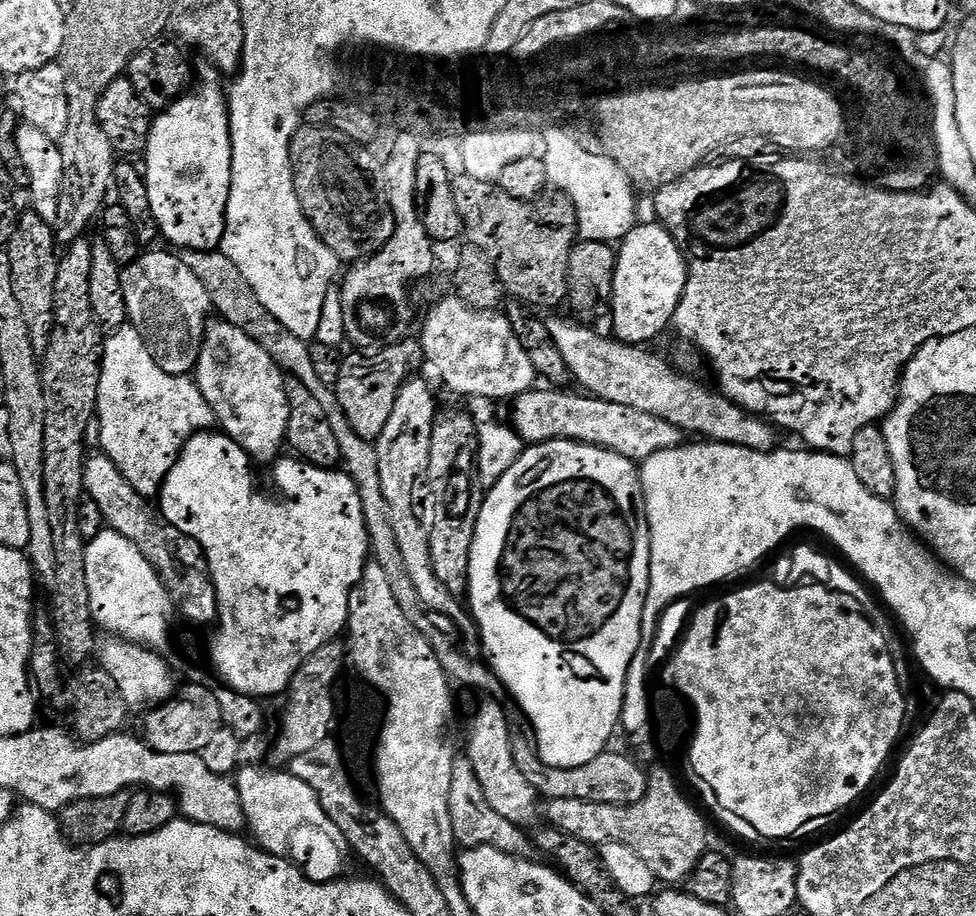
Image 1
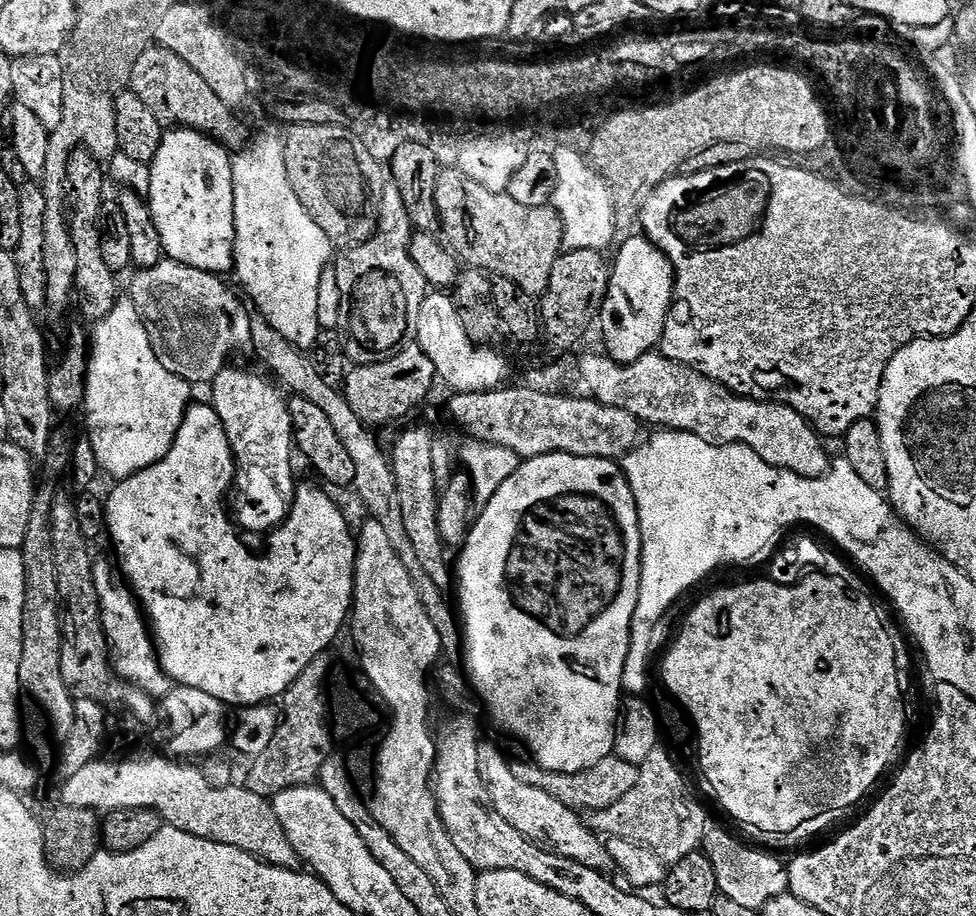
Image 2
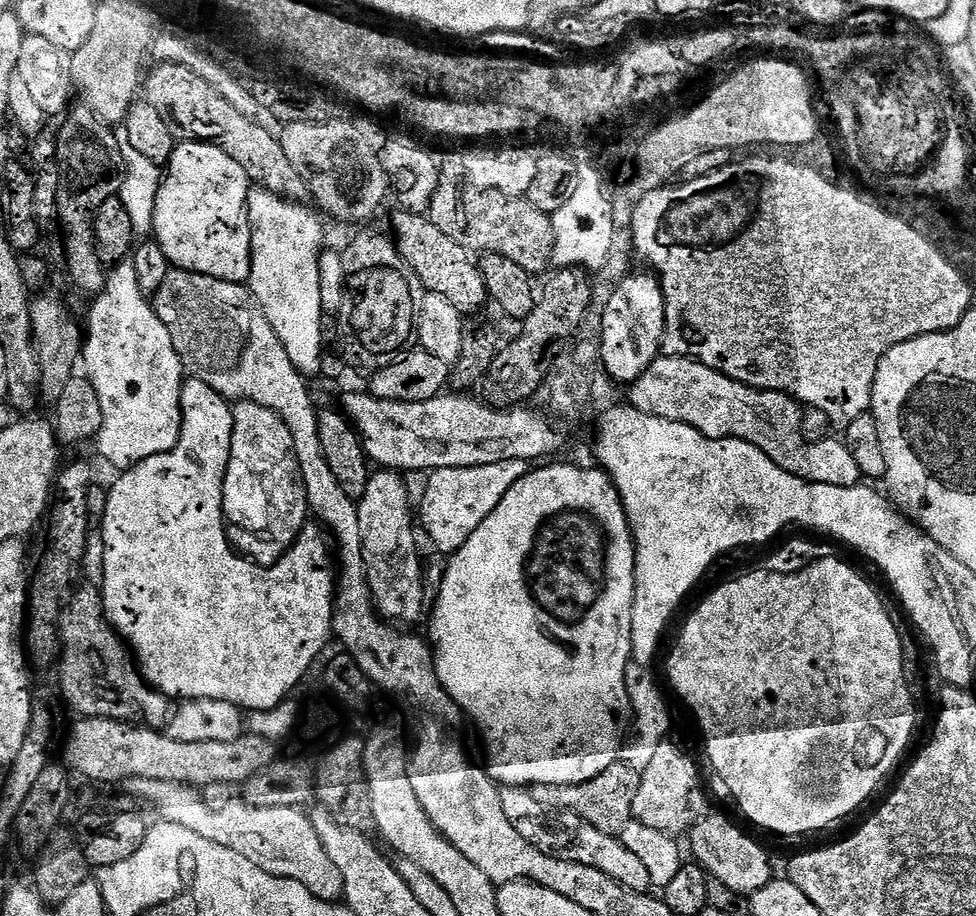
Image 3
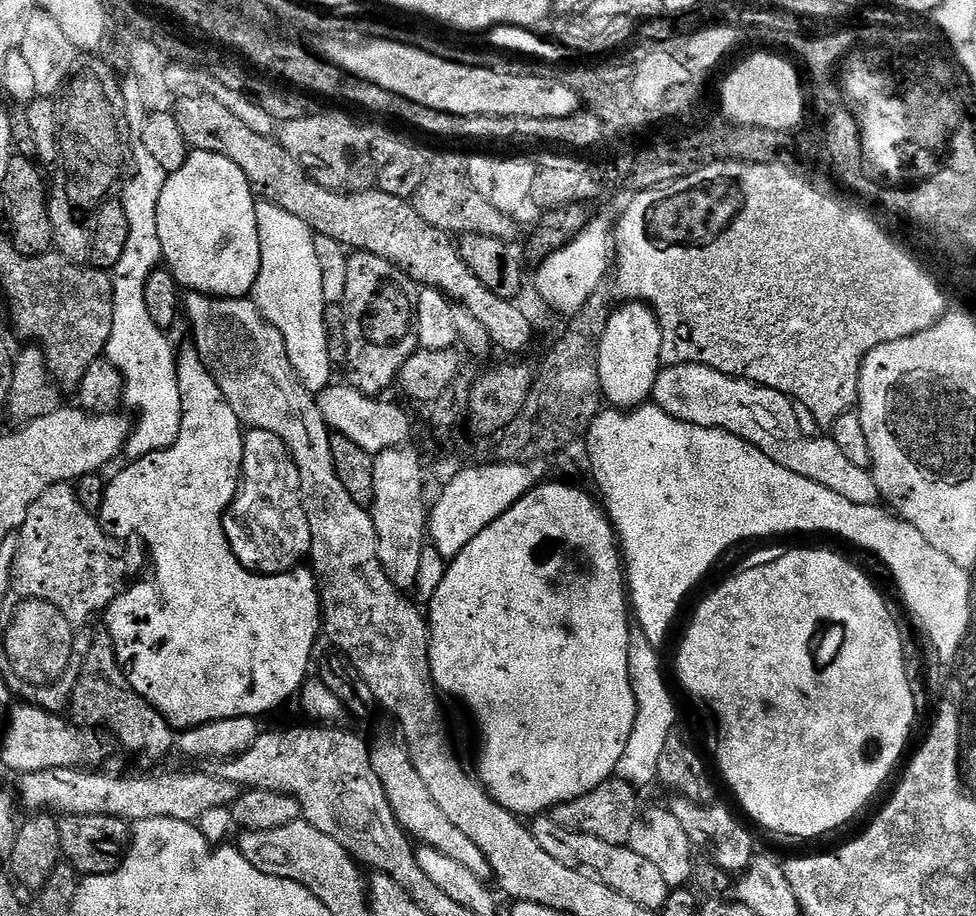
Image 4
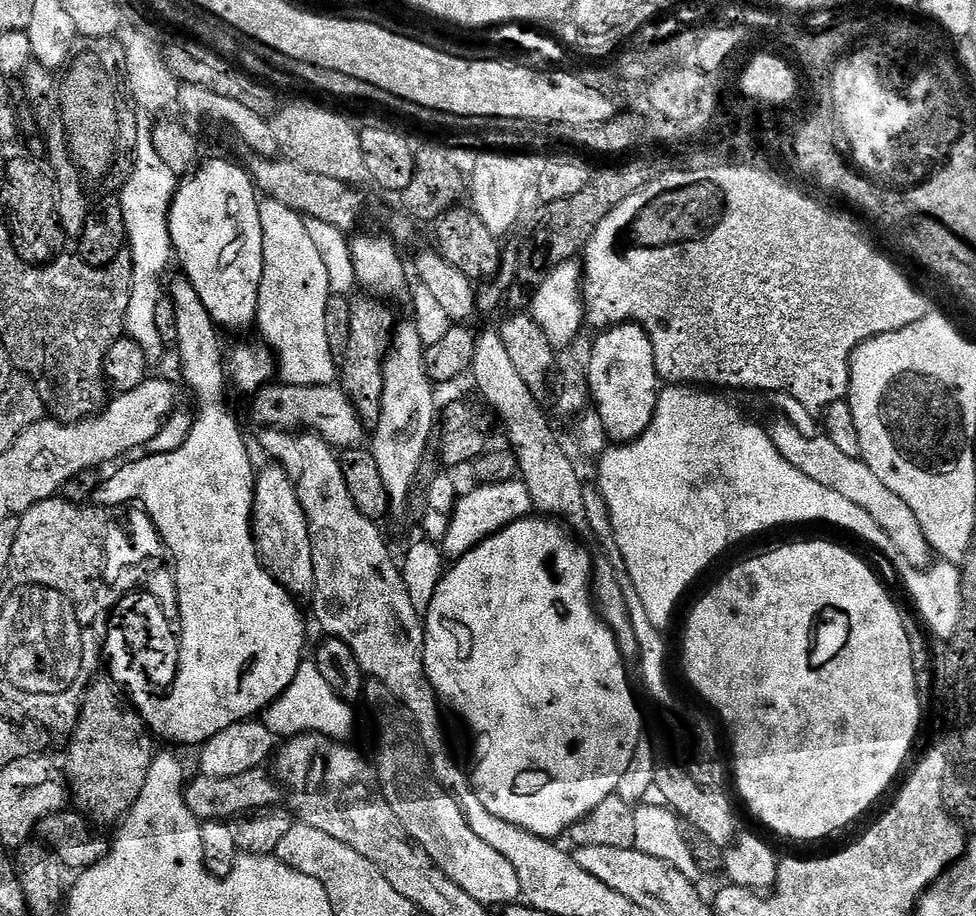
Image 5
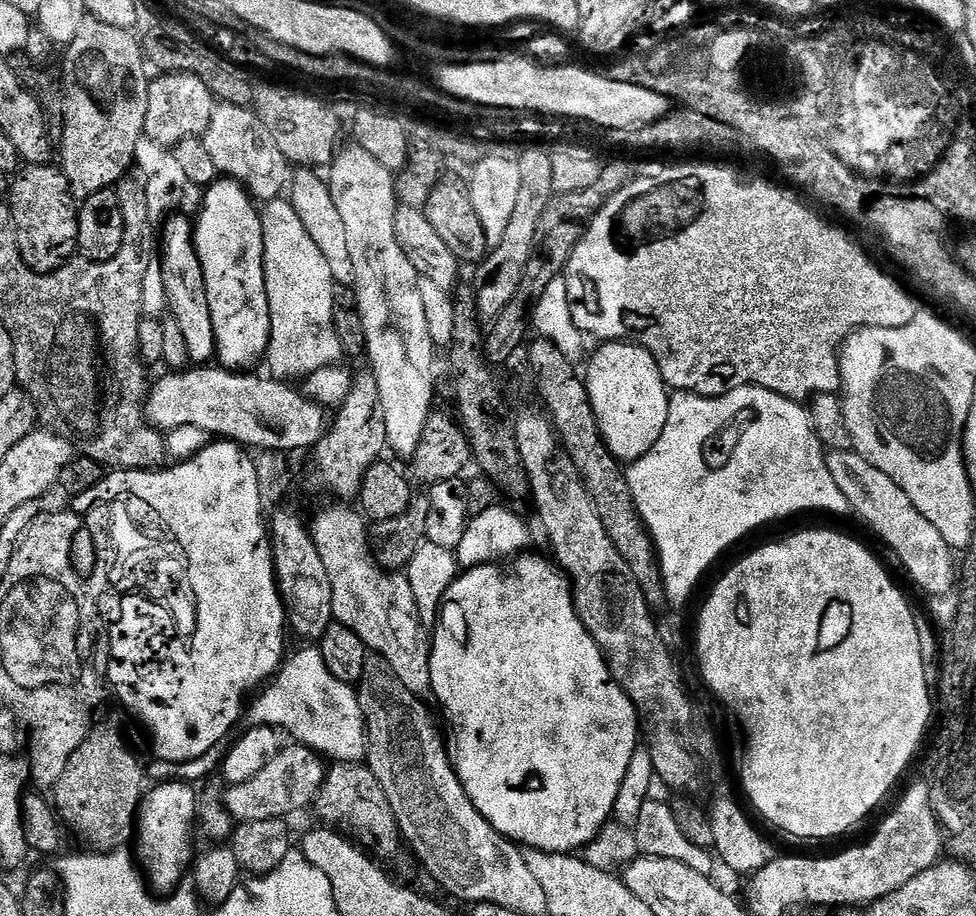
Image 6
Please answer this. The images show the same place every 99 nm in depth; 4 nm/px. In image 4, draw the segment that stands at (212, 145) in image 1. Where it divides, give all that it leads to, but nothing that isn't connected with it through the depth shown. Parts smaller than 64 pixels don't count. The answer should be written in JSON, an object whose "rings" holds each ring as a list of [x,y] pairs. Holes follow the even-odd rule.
{"rings":[[[193,151],[177,172],[168,173],[162,198],[158,198],[158,242],[162,242],[163,263],[181,289],[235,300],[247,297],[255,289],[260,273],[257,203],[246,174],[222,154]]]}

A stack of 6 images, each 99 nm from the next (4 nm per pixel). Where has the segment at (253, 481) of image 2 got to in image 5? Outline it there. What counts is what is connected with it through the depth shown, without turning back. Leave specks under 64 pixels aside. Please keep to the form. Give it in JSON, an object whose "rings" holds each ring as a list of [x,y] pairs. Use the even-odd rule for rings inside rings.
{"rings":[[[282,466],[259,469],[256,477],[256,489],[252,499],[252,537],[256,539],[256,555],[260,557],[260,565],[283,586],[293,597],[307,597],[311,593],[314,582],[314,554],[310,546],[310,530],[308,519],[302,510],[302,502],[296,493],[293,477]]]}

